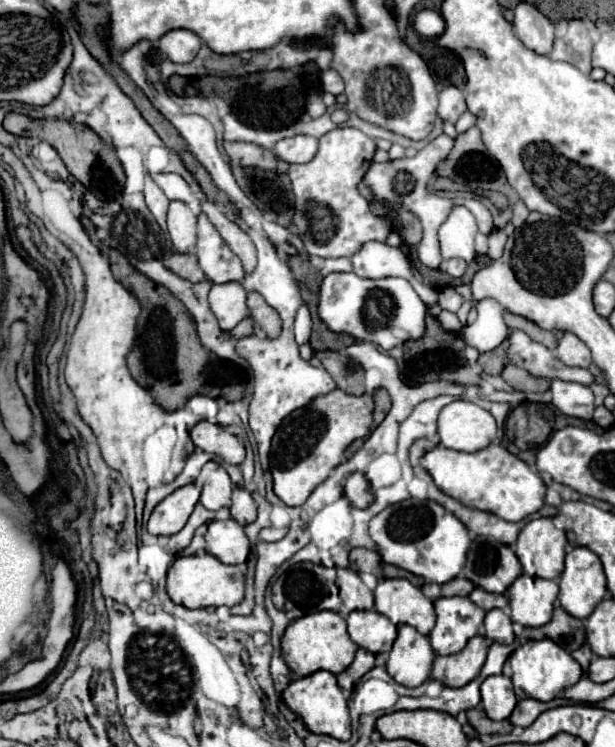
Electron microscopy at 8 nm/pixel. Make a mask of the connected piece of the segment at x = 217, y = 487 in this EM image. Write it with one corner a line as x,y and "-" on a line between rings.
209,461
203,467
203,489
201,489
201,503
209,509
209,511
219,511
221,507
229,507
231,505
231,491
233,491
233,483
227,475
227,471
215,463

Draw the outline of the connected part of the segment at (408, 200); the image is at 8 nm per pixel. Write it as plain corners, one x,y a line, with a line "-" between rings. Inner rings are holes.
439,135
437,139
433,139
425,149
421,149
415,157
403,157
403,159
395,159
395,161
385,161
385,163
373,163
371,169
367,171
365,175
365,183
373,189
375,197
377,199
383,199
383,201
389,201
389,203
397,203
397,205
403,205
407,207
409,211
413,211
421,223
423,223
423,239
419,243
419,259
425,267
429,269
439,269
441,265
441,251
439,251
439,239
437,239
437,231
441,227
441,223
447,219
447,215
451,213
451,209
455,205
463,205
467,207
475,219
477,219
477,225
479,225
479,231
483,235
489,235
495,227
493,227
493,219
491,219
491,213
489,209
479,201
479,199
463,199
463,197
455,197
455,199
447,199
447,197
439,197
437,193
429,191
429,183
431,183
431,177
435,173
435,169
439,167
441,161
447,159
447,155
451,153
455,141
447,135

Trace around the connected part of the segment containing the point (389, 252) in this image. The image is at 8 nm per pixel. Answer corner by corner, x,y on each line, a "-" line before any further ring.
369,241
367,245
363,245
359,253
355,253
355,257
351,257
351,261
353,261
353,273
357,273
359,277
365,279
403,277
411,281
415,291
423,297
423,283
419,283
413,277
411,263
399,247
391,247
379,241

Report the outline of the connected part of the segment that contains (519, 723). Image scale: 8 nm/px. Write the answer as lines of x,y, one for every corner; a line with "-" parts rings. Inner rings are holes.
521,699
517,703
517,707
513,709
509,721
511,725
515,727
529,727
543,711
547,709
553,709
553,707
559,707
559,705
567,705
569,701
567,699
553,699
549,703
543,703
543,701
535,701
535,699

